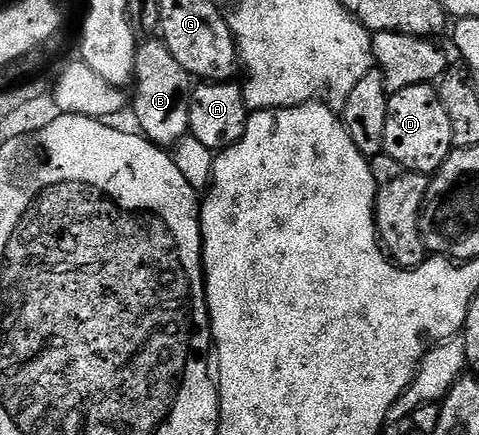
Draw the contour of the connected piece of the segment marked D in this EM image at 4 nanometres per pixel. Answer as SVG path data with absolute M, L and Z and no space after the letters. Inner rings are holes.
M433 84L404 87L404 91L389 94L388 123L384 123L384 151L396 163L404 163L417 173L433 175L448 159L452 152L454 140L452 139L452 123L448 123L448 111L444 111L444 103L440 103L440 95Z

